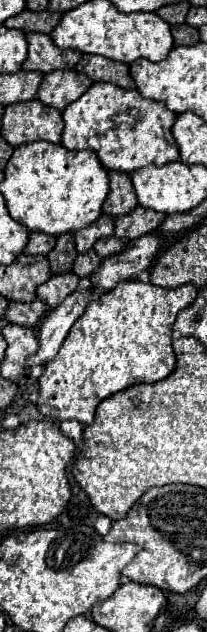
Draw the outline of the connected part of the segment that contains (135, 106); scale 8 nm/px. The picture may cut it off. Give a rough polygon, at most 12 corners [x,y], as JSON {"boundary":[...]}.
{"boundary":[[112,83],[62,111],[108,171],[178,161],[176,113]]}

